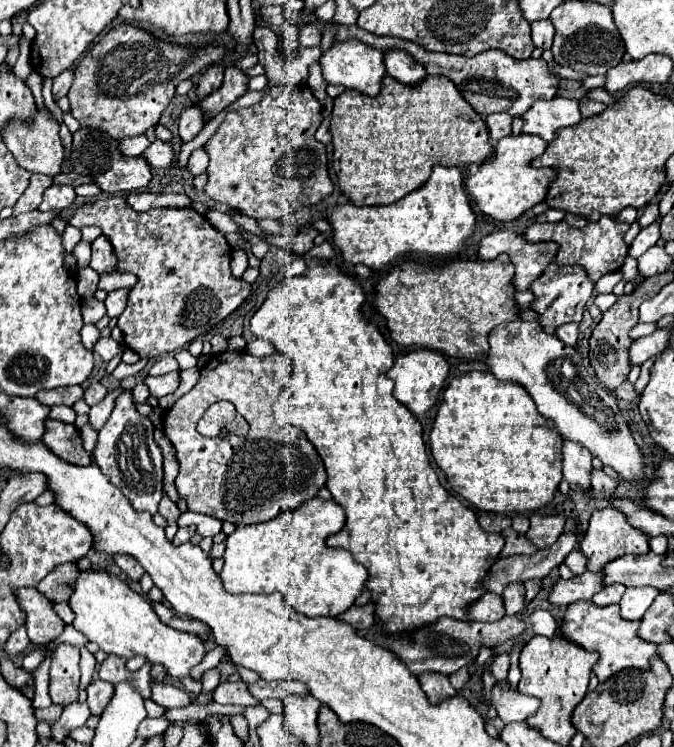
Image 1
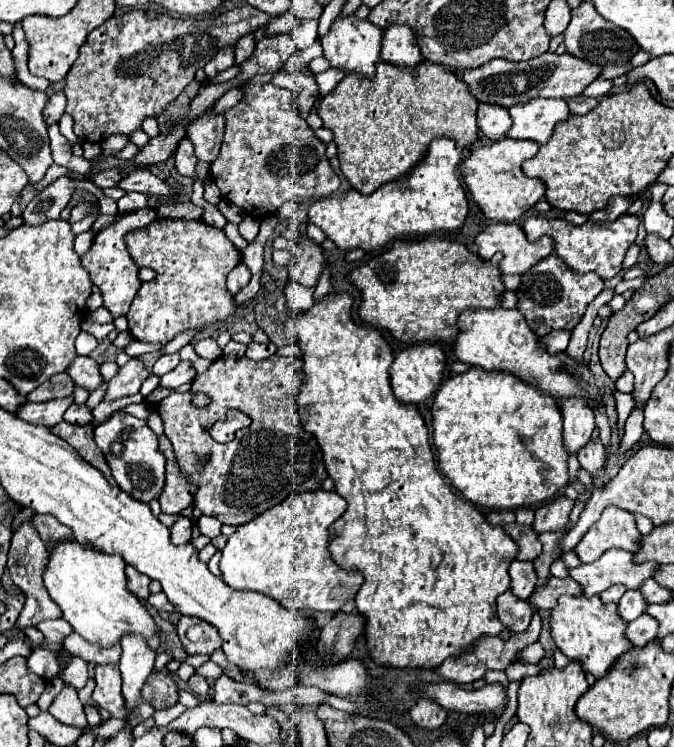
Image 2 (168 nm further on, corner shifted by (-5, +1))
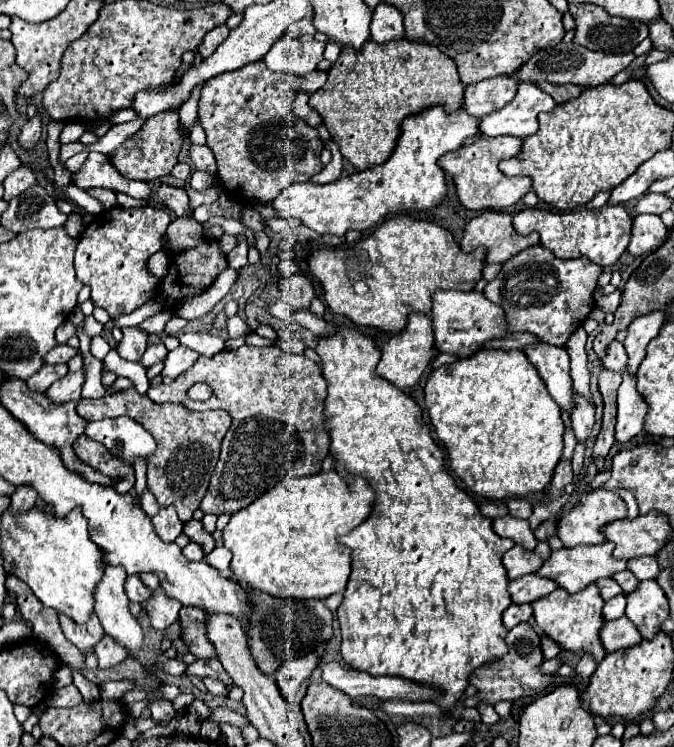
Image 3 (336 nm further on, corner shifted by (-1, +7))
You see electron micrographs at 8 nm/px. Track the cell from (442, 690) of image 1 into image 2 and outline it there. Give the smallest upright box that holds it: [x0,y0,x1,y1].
[409,697,447,731]

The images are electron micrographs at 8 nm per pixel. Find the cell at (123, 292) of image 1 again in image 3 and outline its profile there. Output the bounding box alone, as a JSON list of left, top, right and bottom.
[75,207,171,317]

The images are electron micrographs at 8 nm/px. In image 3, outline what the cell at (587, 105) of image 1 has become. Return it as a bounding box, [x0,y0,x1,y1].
[537,83,581,103]

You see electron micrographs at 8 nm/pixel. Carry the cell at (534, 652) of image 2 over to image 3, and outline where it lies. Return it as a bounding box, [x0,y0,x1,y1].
[541,635,561,659]

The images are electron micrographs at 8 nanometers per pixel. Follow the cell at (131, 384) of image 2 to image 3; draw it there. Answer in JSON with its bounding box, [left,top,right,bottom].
[117,327,149,361]

